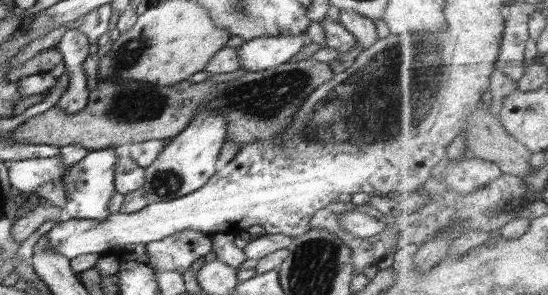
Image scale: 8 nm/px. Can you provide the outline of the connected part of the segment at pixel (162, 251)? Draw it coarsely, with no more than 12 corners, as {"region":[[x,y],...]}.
{"region":[[179,231],[145,245],[155,273],[184,273],[213,247],[212,235]]}

